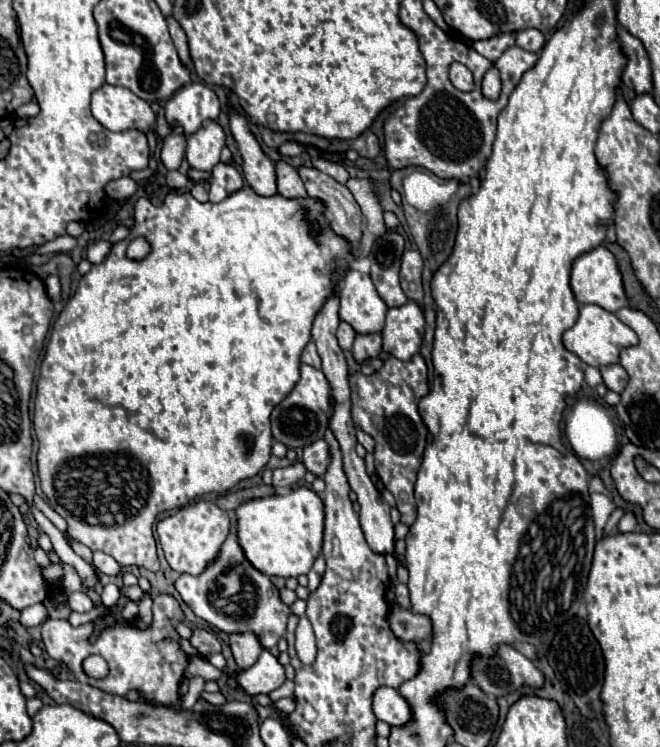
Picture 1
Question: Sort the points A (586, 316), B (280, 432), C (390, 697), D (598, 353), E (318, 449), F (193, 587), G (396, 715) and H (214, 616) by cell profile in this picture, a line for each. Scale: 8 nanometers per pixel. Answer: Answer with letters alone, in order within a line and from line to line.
A D
B
C G
E
F H

